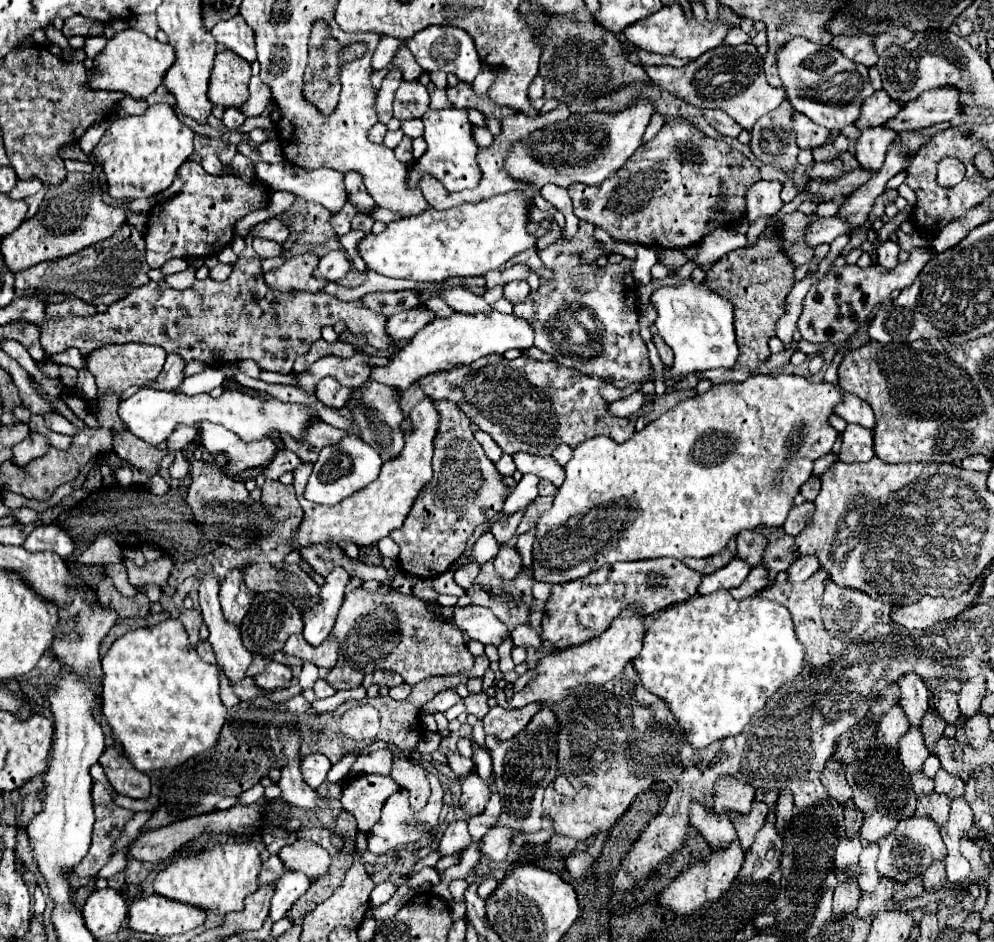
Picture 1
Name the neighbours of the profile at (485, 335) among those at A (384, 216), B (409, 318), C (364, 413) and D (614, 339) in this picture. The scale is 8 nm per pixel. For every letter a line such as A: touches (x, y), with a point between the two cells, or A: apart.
A: apart
B: touches (421, 329)
C: touches (386, 383)
D: touches (529, 323)

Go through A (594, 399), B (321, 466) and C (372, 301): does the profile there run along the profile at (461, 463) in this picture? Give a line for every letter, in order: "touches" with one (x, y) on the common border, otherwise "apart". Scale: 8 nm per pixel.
A: touches (457, 407)
B: apart
C: apart

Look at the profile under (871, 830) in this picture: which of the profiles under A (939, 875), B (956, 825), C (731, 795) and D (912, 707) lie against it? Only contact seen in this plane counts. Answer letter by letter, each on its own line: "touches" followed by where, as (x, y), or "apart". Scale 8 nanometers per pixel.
A: apart
B: apart
C: apart
D: apart

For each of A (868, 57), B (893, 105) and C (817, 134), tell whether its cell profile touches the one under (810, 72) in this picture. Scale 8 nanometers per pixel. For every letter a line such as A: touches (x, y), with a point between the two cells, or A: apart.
A: touches (849, 57)
B: touches (862, 106)
C: touches (811, 119)

